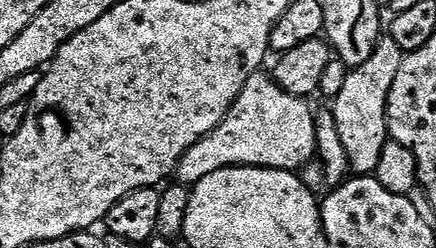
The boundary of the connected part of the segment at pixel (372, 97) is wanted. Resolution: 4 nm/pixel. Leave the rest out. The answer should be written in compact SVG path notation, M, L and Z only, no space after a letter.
M381 37L370 60L366 60L366 64L349 69L346 84L342 84L342 92L338 92L338 96L331 103L330 109L338 124L338 133L342 145L346 148L346 156L350 156L353 175L372 176L376 173L382 148L390 140L388 136L390 88L394 84L394 76L398 76L398 68L402 68L404 55L405 52L392 38Z

